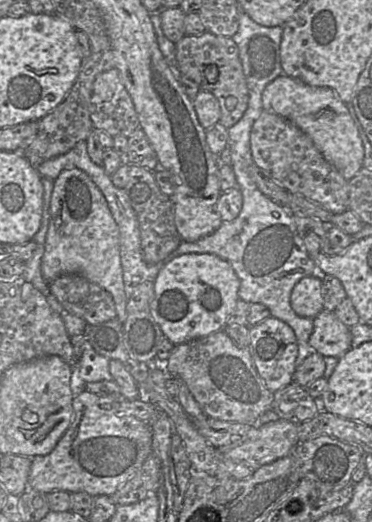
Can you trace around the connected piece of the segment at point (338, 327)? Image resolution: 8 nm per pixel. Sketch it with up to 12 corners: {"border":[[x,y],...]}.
{"border":[[324,309],[313,318],[309,344],[324,357],[352,348],[350,328]]}

